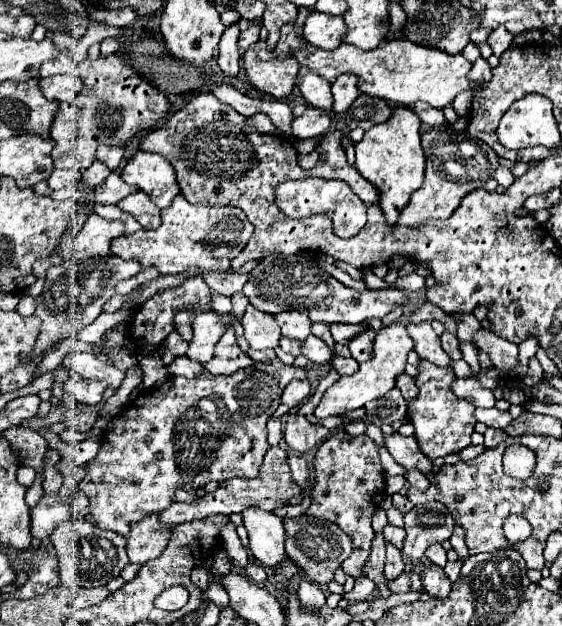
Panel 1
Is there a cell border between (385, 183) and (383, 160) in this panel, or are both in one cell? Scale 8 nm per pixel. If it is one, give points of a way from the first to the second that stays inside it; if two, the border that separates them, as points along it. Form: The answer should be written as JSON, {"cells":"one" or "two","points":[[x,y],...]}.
{"cells":"one","points":[[387,183]]}

